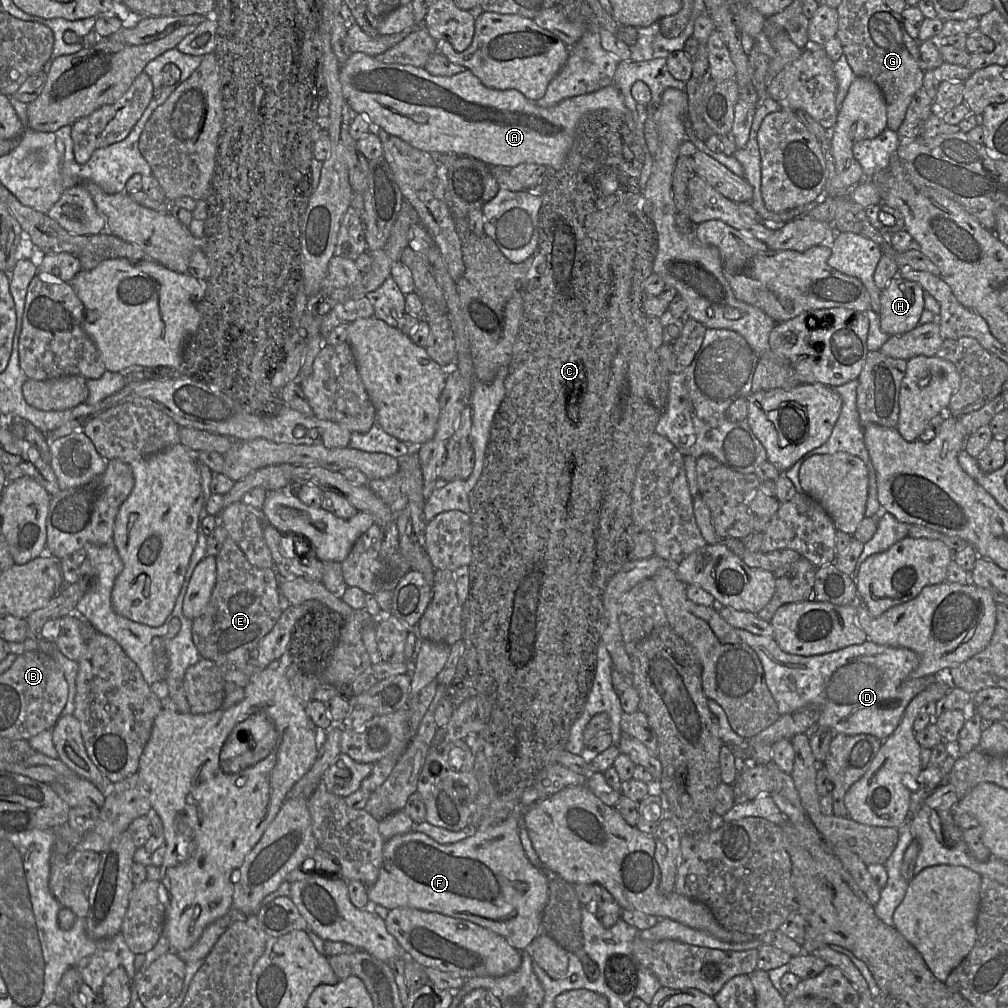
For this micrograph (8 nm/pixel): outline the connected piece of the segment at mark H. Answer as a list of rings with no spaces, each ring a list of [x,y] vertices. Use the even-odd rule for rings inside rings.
[[[899,276],[892,278],[880,294],[879,323],[889,336],[902,335],[914,329],[924,310],[924,290]]]

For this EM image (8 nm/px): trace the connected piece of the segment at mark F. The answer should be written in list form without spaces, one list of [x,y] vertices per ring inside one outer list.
[[[521,807],[502,823],[478,830],[465,840],[440,844],[422,832],[410,831],[384,842],[377,881],[367,888],[370,903],[388,910],[400,907],[436,912],[477,924],[503,937],[515,949],[528,951],[543,931],[543,913],[549,900],[549,878],[527,858],[519,838]]]

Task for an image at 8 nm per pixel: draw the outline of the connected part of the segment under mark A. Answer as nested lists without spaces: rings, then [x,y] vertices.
[[[352,53],[349,59],[341,64],[339,79],[351,111],[364,116],[374,128],[381,128],[434,156],[467,156],[488,166],[510,169],[522,163],[533,163],[543,165],[549,171],[559,170],[573,146],[580,122],[587,115],[599,111],[617,114],[633,132],[631,111],[625,106],[623,96],[615,85],[565,99],[553,107],[543,108],[516,90],[499,91],[485,87],[469,70],[449,77],[432,76],[424,68],[384,64],[363,53]]]

